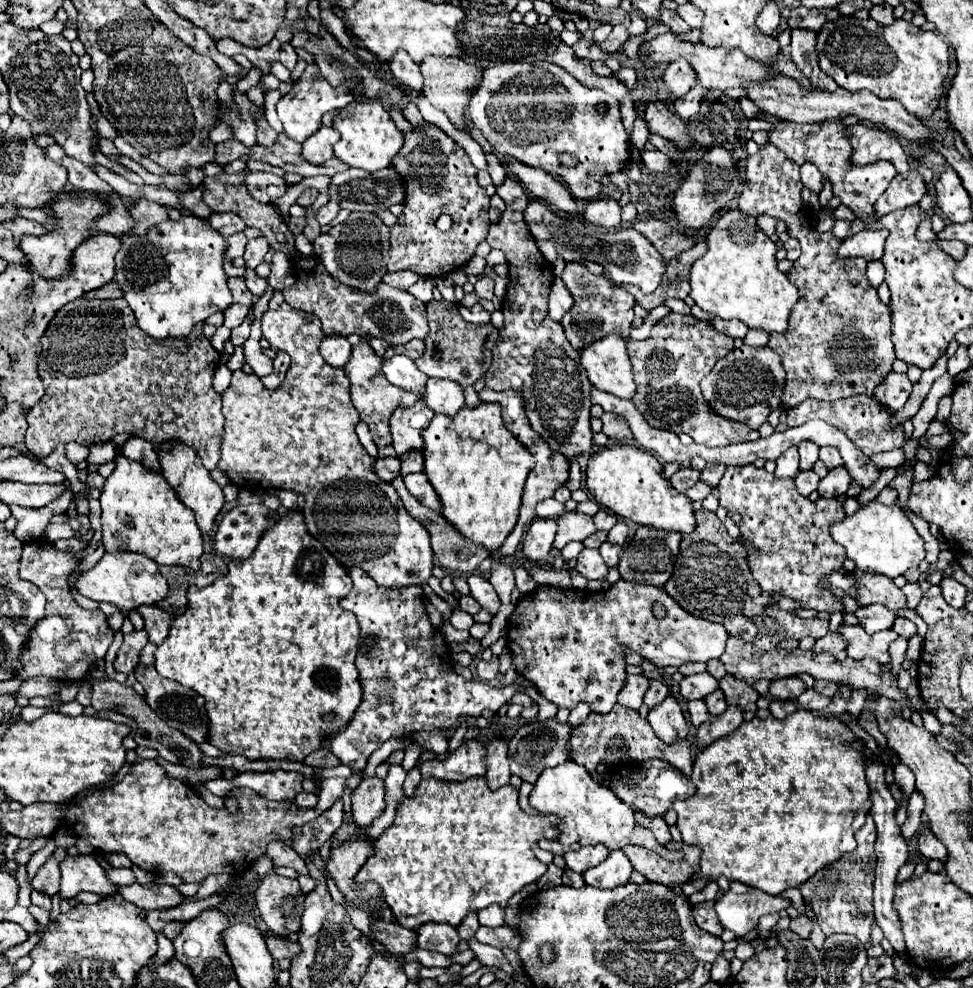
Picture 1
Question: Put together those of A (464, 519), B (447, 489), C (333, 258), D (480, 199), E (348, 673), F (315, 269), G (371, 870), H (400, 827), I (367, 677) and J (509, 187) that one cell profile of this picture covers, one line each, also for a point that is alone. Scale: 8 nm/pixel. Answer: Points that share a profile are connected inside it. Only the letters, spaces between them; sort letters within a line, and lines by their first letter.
A B
C
D
E
F
G H
I
J

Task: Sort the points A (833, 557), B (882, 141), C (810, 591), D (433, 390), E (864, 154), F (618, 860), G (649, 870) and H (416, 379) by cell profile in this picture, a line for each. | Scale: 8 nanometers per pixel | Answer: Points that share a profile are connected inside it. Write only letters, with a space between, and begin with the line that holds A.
A C
B E
D
F
G
H

